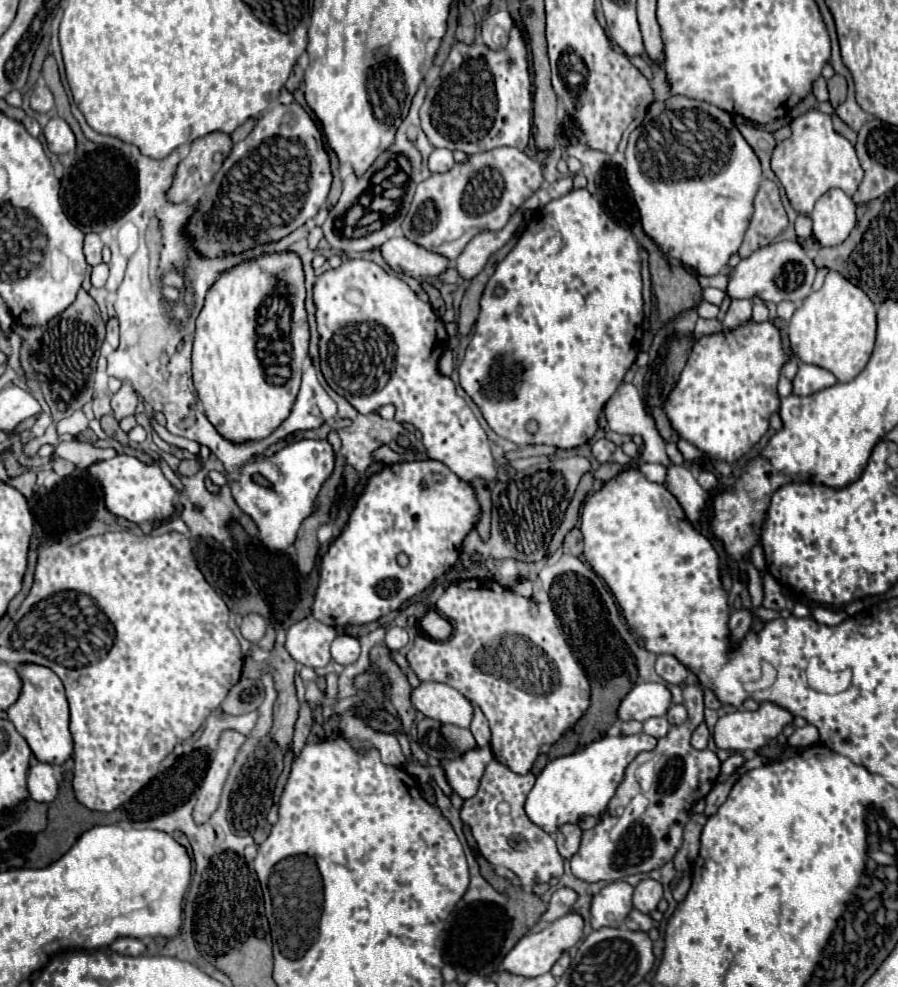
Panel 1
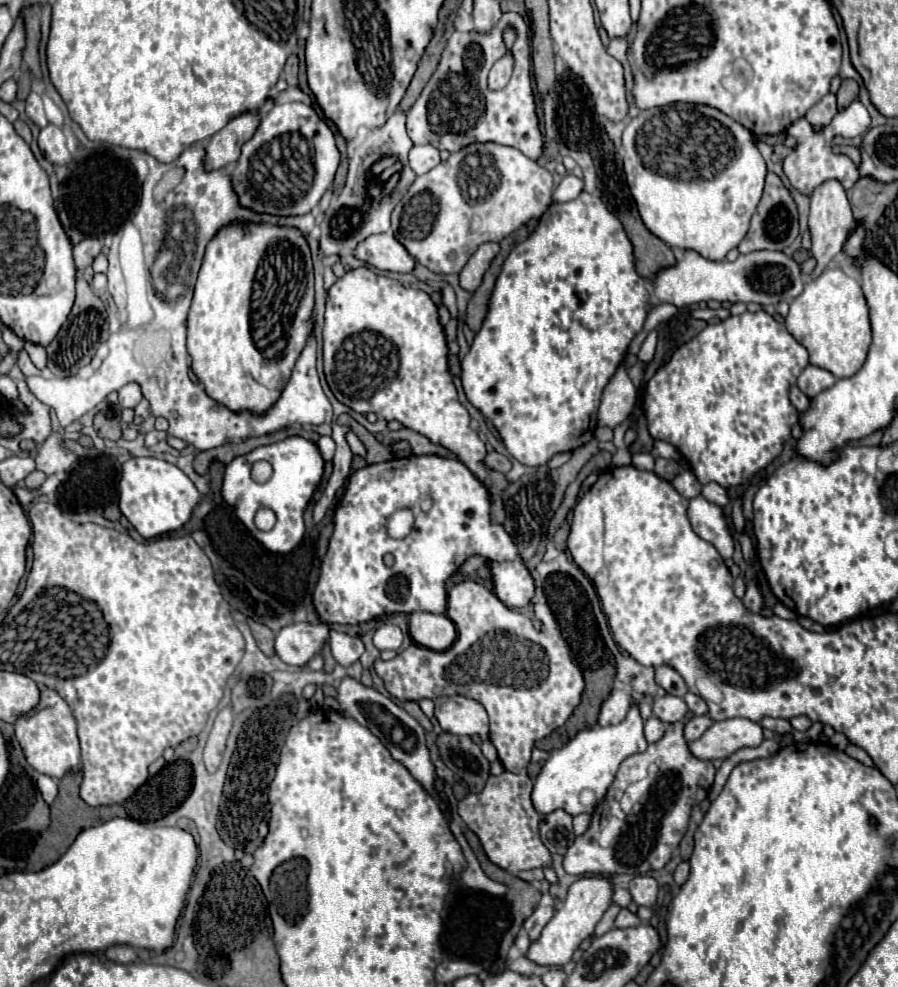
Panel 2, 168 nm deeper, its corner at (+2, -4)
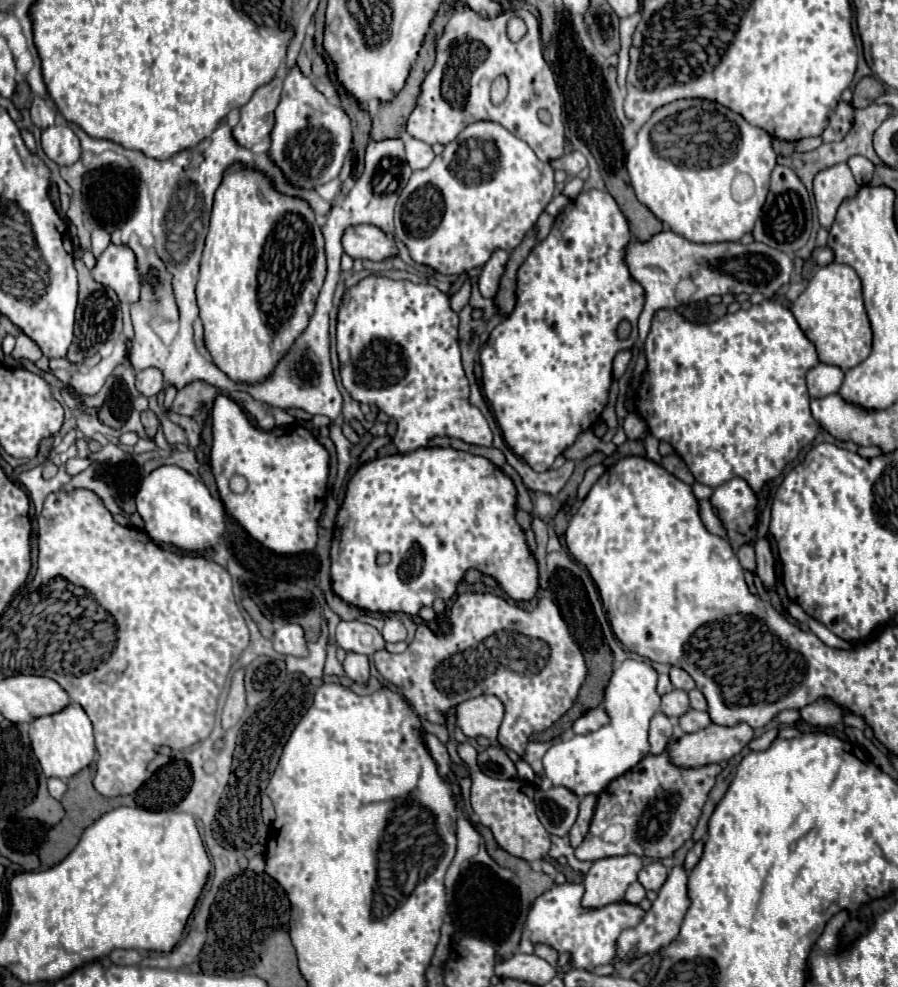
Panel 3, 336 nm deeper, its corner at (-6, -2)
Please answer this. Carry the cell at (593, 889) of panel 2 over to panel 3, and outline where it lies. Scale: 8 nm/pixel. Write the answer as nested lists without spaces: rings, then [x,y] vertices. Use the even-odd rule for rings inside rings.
[[[638,856],[602,858],[592,864],[584,876],[582,908],[602,908],[612,902],[622,902],[626,888],[642,870]]]

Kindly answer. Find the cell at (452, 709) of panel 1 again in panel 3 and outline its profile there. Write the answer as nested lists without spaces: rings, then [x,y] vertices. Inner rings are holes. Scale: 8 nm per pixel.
[[[482,694],[478,698],[470,698],[456,706],[458,726],[468,738],[486,736],[488,740],[496,740],[498,728],[504,716],[504,706],[496,696]]]

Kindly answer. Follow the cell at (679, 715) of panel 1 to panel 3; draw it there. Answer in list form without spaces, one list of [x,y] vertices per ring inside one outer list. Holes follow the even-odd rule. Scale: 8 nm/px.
[[[672,690],[662,696],[662,712],[668,718],[680,718],[690,710],[690,700],[688,694],[682,690]]]

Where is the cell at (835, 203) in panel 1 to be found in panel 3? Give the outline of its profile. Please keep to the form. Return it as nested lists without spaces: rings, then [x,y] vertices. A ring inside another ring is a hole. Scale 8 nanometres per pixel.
[[[844,162],[820,172],[814,178],[814,200],[818,208],[818,220],[824,230],[830,230],[838,206],[844,200],[854,198],[858,190],[860,186],[856,184],[850,168]]]

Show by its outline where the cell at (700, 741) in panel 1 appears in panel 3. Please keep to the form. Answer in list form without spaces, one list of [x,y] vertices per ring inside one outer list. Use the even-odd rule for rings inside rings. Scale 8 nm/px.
[[[688,710],[682,718],[680,718],[680,730],[690,734],[690,732],[698,732],[704,730],[712,724],[710,714],[708,712],[698,712],[698,710]]]

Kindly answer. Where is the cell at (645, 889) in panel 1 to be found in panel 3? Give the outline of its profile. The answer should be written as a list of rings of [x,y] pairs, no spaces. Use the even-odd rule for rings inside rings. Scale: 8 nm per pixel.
[[[652,862],[646,868],[640,870],[638,874],[638,882],[646,888],[646,890],[660,890],[662,884],[668,878],[668,870],[660,864],[660,862]]]

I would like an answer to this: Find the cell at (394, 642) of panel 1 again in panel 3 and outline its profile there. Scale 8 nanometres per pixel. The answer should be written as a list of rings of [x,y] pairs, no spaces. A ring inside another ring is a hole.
[[[388,618],[384,624],[384,630],[382,630],[382,636],[386,642],[402,642],[402,640],[406,640],[406,628],[400,620]]]

